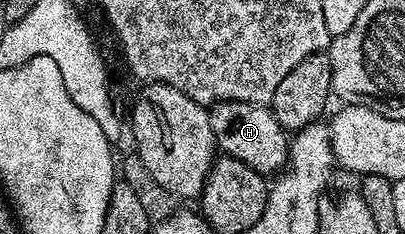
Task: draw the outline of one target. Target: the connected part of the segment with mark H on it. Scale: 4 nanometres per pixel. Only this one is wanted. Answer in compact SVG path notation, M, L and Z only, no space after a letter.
M217 101L211 106L208 118L221 154L238 159L246 163L246 167L265 175L279 174L287 166L290 137L271 108L241 101Z

